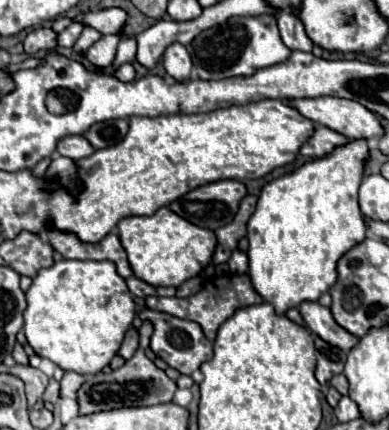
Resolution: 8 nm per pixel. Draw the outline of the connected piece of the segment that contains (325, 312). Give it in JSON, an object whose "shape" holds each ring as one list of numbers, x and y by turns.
{"shape":[[302,301,300,303,300,315,306,323,306,327,316,333,320,339,324,339,326,343,350,351,350,347,354,347,354,343,358,343,358,337,350,335,346,329,342,329,328,307,320,305,318,301]]}

